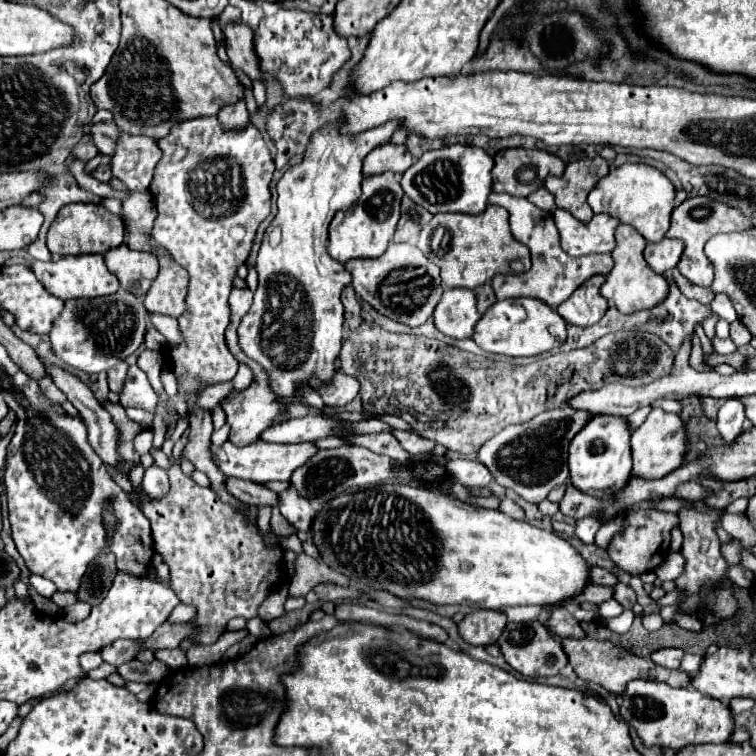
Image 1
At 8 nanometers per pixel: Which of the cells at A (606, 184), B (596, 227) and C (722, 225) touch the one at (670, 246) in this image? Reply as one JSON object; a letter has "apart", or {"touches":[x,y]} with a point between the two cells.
{"A":{"touches":[656,242]},"B":"apart","C":{"touches":[682,250]}}

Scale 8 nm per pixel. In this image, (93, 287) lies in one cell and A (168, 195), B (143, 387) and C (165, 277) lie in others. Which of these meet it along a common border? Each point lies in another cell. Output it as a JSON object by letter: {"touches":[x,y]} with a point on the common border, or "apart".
{"A":"apart","B":"apart","C":"apart"}

